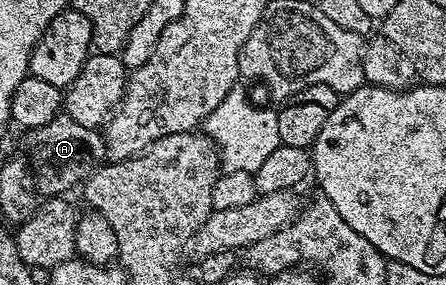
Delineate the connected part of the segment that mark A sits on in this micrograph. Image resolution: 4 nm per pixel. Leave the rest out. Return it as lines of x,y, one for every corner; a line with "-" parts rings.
66,114
56,116
54,122
46,122
46,126
31,129
27,136
26,160
34,187
44,198
60,198
68,194
64,192
87,180
106,160
103,135
97,129
81,126

